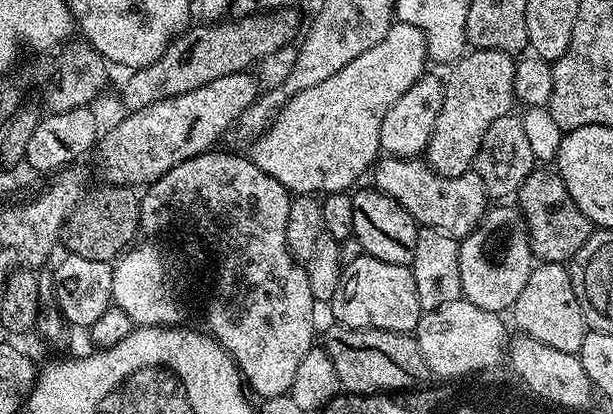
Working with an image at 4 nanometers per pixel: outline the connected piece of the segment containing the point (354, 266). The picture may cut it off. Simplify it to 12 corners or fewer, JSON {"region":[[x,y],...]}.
{"region":[[367,254],[340,269],[337,325],[415,333],[414,274]]}

